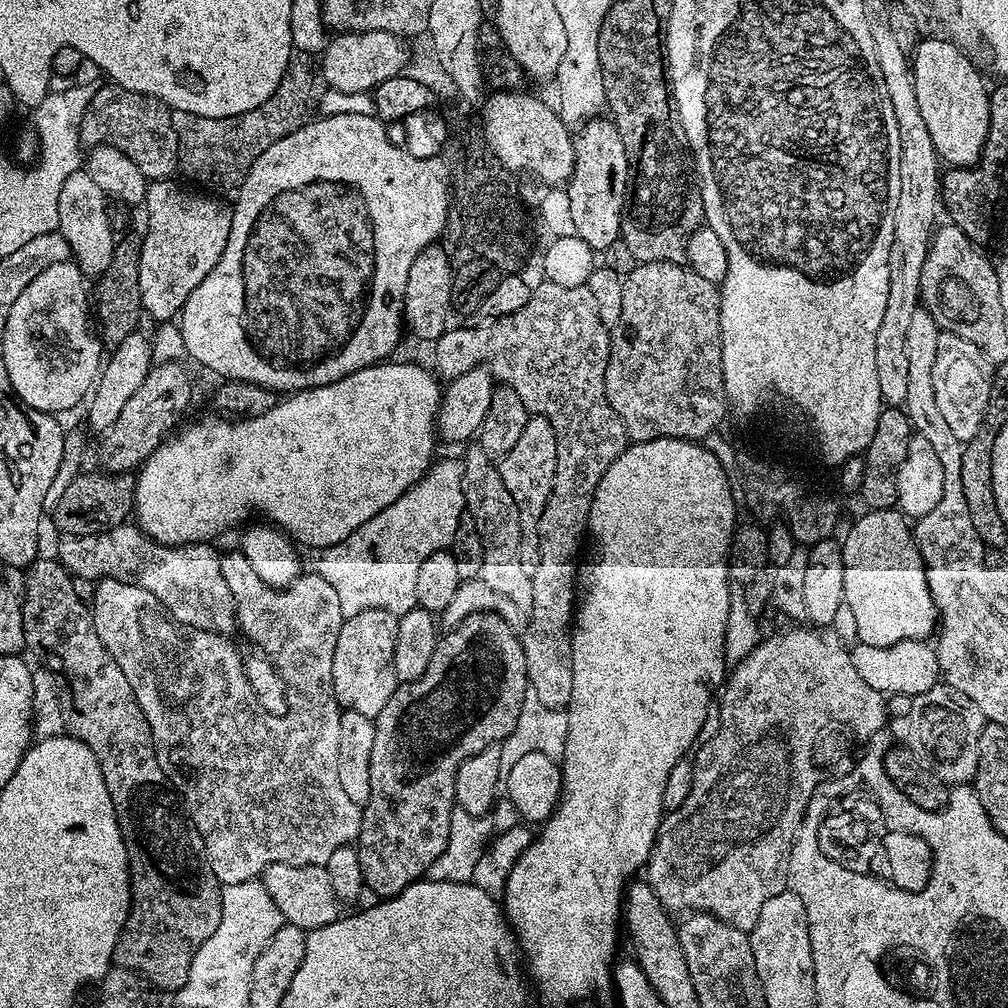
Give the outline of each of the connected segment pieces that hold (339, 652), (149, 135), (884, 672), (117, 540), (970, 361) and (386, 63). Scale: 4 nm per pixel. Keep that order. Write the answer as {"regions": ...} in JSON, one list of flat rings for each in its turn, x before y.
{"regions":[[[362,610,362,614,351,613,345,619,342,630,338,630,338,642,334,646,334,694,341,709,376,717,390,702,390,694,394,694,396,671,394,670,394,650,398,634,398,617,390,610]],[[115,86,107,87,97,87,94,98,90,98,86,106,80,127,81,145,109,144,122,150,122,154,126,154,126,158,130,158,130,162,134,162,149,181,172,178,178,159,178,134,174,134,172,125,173,109,153,96]],[[845,600,838,606,837,613,831,623,831,629,846,646,849,647,851,662,854,670,861,675,871,689,878,690,883,696,917,696,925,693,940,680,940,667,937,664,935,647,927,641,903,640,892,643,888,647,874,647,869,644,861,644,856,639,856,621,854,610,850,609]],[[116,522,111,528,97,530,86,536,65,535,63,539,58,559,73,576,81,576,95,582,107,579,127,580,130,584,142,586,150,590,154,598,158,598,158,602,172,619,191,628,228,634,232,626,234,628,237,625,234,601,226,594,222,578,221,553,215,552,211,548,213,546,211,543,201,542,183,546,159,544,156,540,151,540,140,527,132,522]],[[941,331,938,354,934,357,934,398,938,398,938,411,946,418,954,438,967,442,978,434,986,406,990,402,994,368,985,361,977,348,956,332]],[[342,32,329,39,328,47,324,49,318,60,318,72,324,75,324,80,336,92,344,96,356,96,359,92,371,93,386,78,394,78,405,71,408,64,408,48,401,37,389,32]]]}

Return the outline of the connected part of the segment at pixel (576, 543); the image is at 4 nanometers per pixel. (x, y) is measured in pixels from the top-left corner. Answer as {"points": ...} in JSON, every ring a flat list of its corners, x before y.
{"points":[[545,279,539,281,539,283,540,284,538,286,535,285,532,288,532,294,527,300,525,307,512,311,508,315,491,317,482,323,472,325,468,328,443,332,440,336,440,339,435,341,434,344,434,348,436,348,437,368,435,368,435,371,439,373,439,375,443,377,445,381,451,382,454,378,458,378,462,374,466,374,468,370,481,367,482,365,489,366,493,377,499,383,512,388,531,415,546,418,554,429,556,440,555,450,558,452,558,463,555,466,555,484,552,487,551,496,547,500,546,509,544,509,542,512,542,518,539,519,539,526,537,528,537,540,539,542,539,566,536,568,535,574,532,576,532,606,528,618,528,628,525,633,521,635,521,640,523,642,523,653,526,654,527,676,530,690,535,694,535,696,538,698,538,702,541,702,542,706,563,711,564,709,567,709,570,695,573,693,574,674,571,630,574,626,573,622,576,609,576,599,578,596,578,573,580,570,580,565,578,566,578,556,580,554,580,544,582,542,581,537,585,537,590,506,593,505,594,490,597,489,597,484,601,481,602,474,604,474,606,470,609,469,609,466,612,465,613,462,616,461,621,455,621,453,624,452,630,441,625,432,625,426,622,425,621,418,618,417,618,414,615,413,614,408,610,406,609,399,606,398,605,374,606,364,609,362,609,354,611,352,611,331,605,326,599,317,598,306,595,305,595,299,593,296,591,296,588,286,560,286,557,283,550,282,549,280]]}

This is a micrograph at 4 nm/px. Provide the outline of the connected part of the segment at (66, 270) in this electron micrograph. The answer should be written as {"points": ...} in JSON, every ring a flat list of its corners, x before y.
{"points":[[67,260,58,262,58,266,46,266,18,294,18,302,10,309,10,318,6,318,6,334,2,337,4,356,2,362,6,366,6,374,10,374,10,382,16,391,16,397,24,403,25,408,33,408,39,412,61,414,68,412,75,404,84,400,84,395,93,391,102,368,102,345,99,335,94,331,94,320,90,315,90,292,84,289,86,277,80,265]]}

